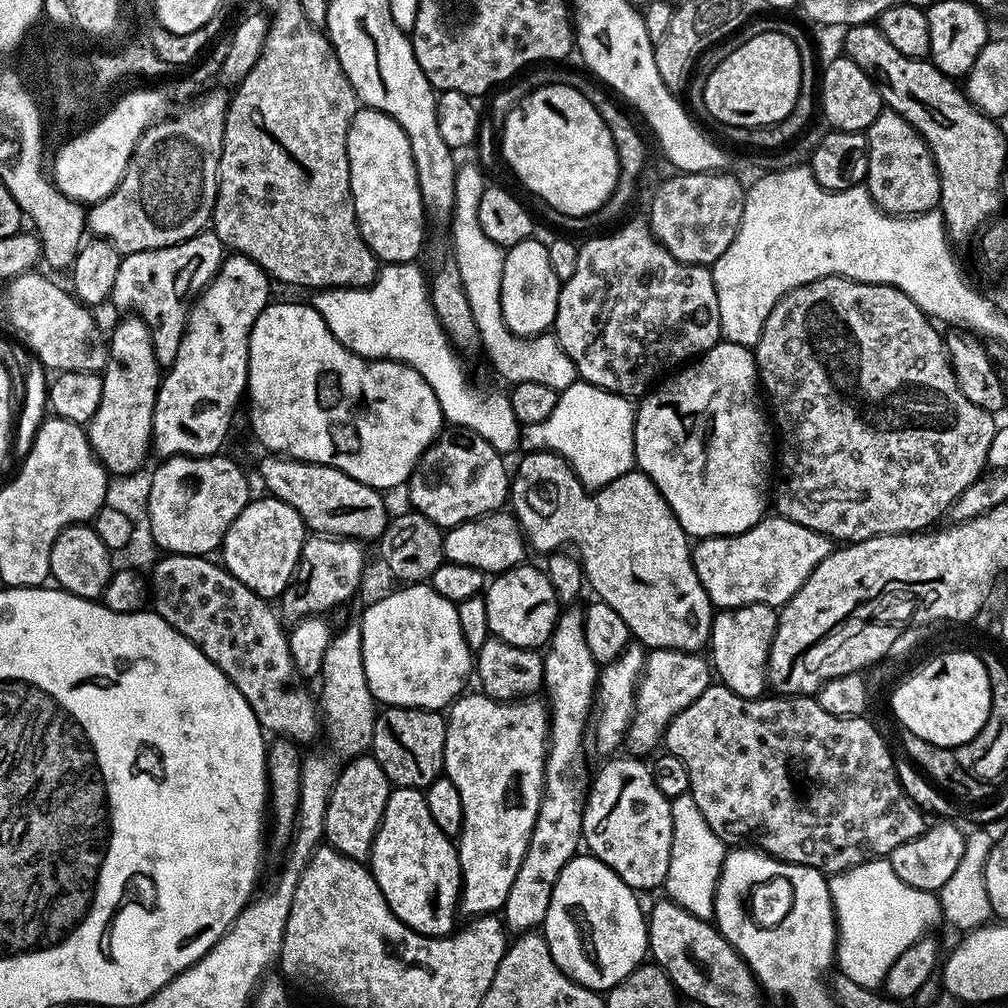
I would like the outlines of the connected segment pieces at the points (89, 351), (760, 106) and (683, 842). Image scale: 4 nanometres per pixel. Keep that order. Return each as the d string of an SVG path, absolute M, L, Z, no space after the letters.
M40 270L23 272L20 276L7 281L8 288L8 320L21 332L22 343L33 356L39 358L45 369L56 368L61 372L94 372L103 373L108 365L108 345L106 336L100 333L96 320L91 316L89 309L73 295L67 287L55 284L48 276L43 276Z
M782 30L760 32L749 40L741 39L734 54L722 58L718 70L710 74L703 111L728 128L761 128L777 124L794 110L799 89L798 46Z
M690 794L676 796L672 802L672 853L670 854L670 870L664 879L663 887L668 888L667 899L685 908L698 918L711 921L712 899L716 897L716 883L724 865L726 845L724 841L706 826L706 818L702 818L702 810L698 810L698 802Z

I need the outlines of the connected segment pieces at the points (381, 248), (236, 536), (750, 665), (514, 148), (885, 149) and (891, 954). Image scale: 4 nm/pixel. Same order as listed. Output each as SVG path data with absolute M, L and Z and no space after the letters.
M361 107L354 114L348 131L348 161L350 162L350 190L354 198L354 210L366 246L370 246L376 259L384 264L413 263L417 259L416 255L424 248L426 213L420 197L414 158L410 154L410 142L402 126L398 126L398 122L394 122L394 118L386 114L376 112L373 108Z
M261 496L261 500L249 499L242 514L238 514L234 522L230 522L230 530L226 530L218 556L224 569L238 578L242 586L250 586L254 594L272 602L284 593L288 583L295 577L306 539L306 529L302 514L298 514L294 506L282 502L277 496Z
M747 604L741 608L721 608L712 618L710 664L719 683L747 700L754 700L766 692L768 655L776 633L777 609L769 604Z
M544 84L541 88L536 88L521 104L516 104L508 112L508 117L504 120L504 133L500 136L500 152L504 155L506 163L512 167L512 172L537 196L540 200L545 200L554 213L561 216L586 216L599 210L604 203L612 197L612 191L616 189L616 183L620 177L620 163L618 162L618 154L614 146L614 138L610 134L610 130L606 126L606 122L602 122L602 114L598 114L598 110L594 110L591 99L586 95L583 96L576 88L571 88L568 84Z
M883 110L866 131L868 138L868 179L866 187L880 210L896 217L915 217L933 211L940 202L940 179L926 142L902 118Z
M891 859L868 860L828 880L832 909L836 912L836 959L839 971L860 986L877 989L898 954L929 935L942 917L935 892L906 886L894 874Z

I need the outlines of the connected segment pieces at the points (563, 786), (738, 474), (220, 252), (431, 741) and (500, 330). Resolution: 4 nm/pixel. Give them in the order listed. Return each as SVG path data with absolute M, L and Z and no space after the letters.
M568 606L561 611L543 658L543 691L548 692L546 703L550 709L548 754L544 758L544 797L540 800L538 818L522 866L518 866L518 874L502 909L502 919L512 934L530 932L543 925L558 874L562 874L566 862L573 860L582 848L584 801L590 787L590 772L584 769L584 744L586 748L586 733L594 712L598 683L598 665L594 654L590 654L590 646L586 646L583 607Z
M721 342L714 345L712 349L704 353L703 356L691 361L687 366L681 367L675 374L669 375L663 383L653 387L651 391L639 401L638 407L635 409L635 467L639 469L639 471L645 472L654 482L654 486L658 486L662 498L666 498L670 510L676 515L678 522L684 527L684 531L688 533L689 537L737 536L753 528L758 521L765 519L766 511L764 512L764 507L766 507L767 504L769 507L770 504L770 480L768 484L768 471L770 471L771 468L773 471L774 468L774 428L770 423L769 417L767 415L764 417L763 414L760 413L760 400L762 404L762 396L758 391L758 373L753 349L738 344Z
M205 230L181 244L129 252L118 266L110 304L121 308L121 313L135 314L146 322L152 332L154 354L160 365L167 366L178 358L178 346L182 346L182 334L186 330L188 310L197 296L203 292L220 263L224 261L226 249L215 232Z
M385 707L374 722L370 754L398 788L428 788L444 771L447 719L430 708Z
M461 163L454 178L454 210L450 221L452 252L456 255L466 299L470 302L470 310L478 326L483 355L488 355L488 360L496 367L497 374L505 376L509 385L518 382L542 382L542 386L550 386L557 394L562 393L575 383L578 377L570 354L562 350L555 335L515 336L502 318L500 291L505 249L490 242L490 238L486 238L486 230L482 230L478 222L478 202L482 202L485 187L483 170L476 164Z

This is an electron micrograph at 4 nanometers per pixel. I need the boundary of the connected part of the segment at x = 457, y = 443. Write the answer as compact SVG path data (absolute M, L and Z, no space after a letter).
M467 430L453 431L453 436L441 435L436 443L430 445L407 485L408 500L415 511L422 513L430 522L437 524L441 530L455 528L457 524L465 524L468 520L476 520L505 507L510 496L510 472L504 469L505 457L490 446L480 436Z

